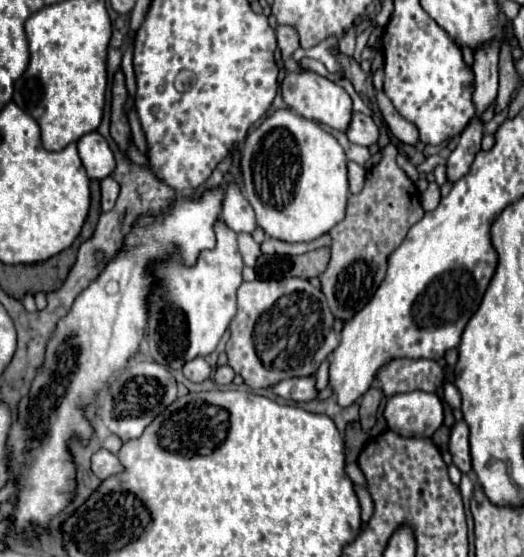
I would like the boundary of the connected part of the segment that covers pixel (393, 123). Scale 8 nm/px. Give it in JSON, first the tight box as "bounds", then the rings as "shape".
{"bounds":[377,91,419,145],"shape":[[[383,91],[377,93],[377,105],[379,105],[381,113],[383,113],[383,119],[385,119],[387,127],[389,127],[389,131],[391,131],[399,141],[403,141],[403,143],[407,143],[407,145],[415,145],[415,143],[419,141],[419,131],[417,131],[417,127],[399,115],[399,111],[393,107],[393,103],[387,99],[387,95],[385,95]]]}

